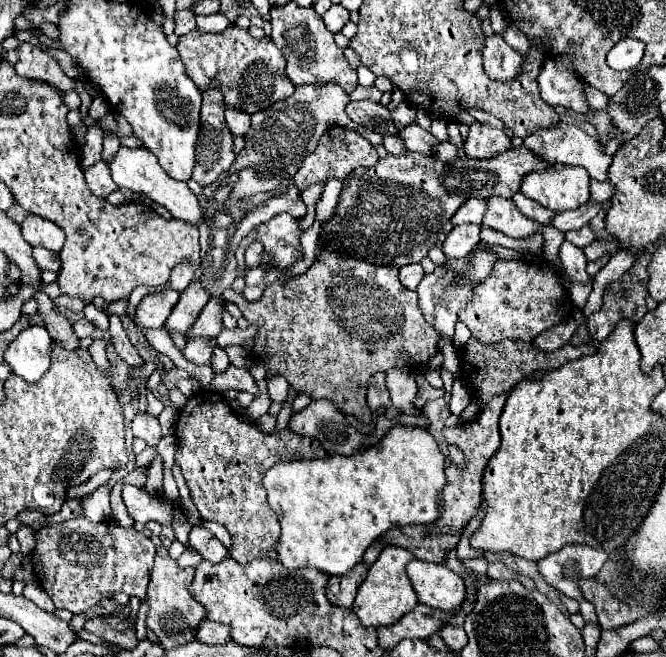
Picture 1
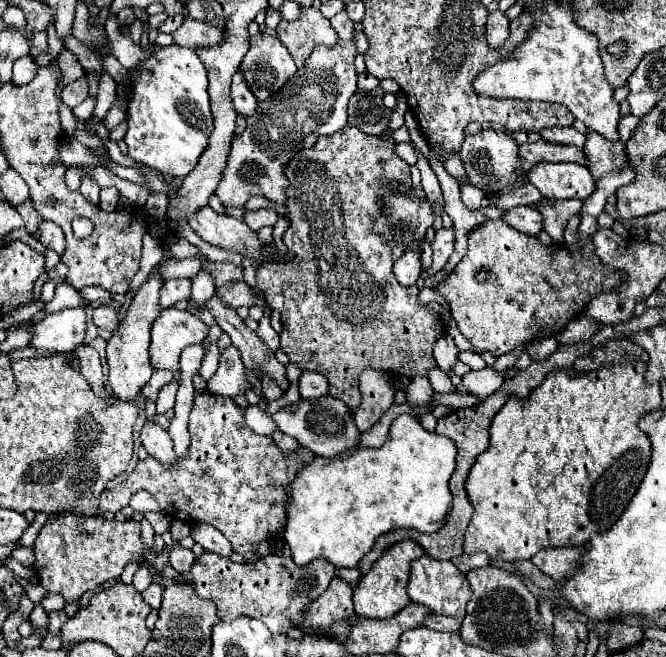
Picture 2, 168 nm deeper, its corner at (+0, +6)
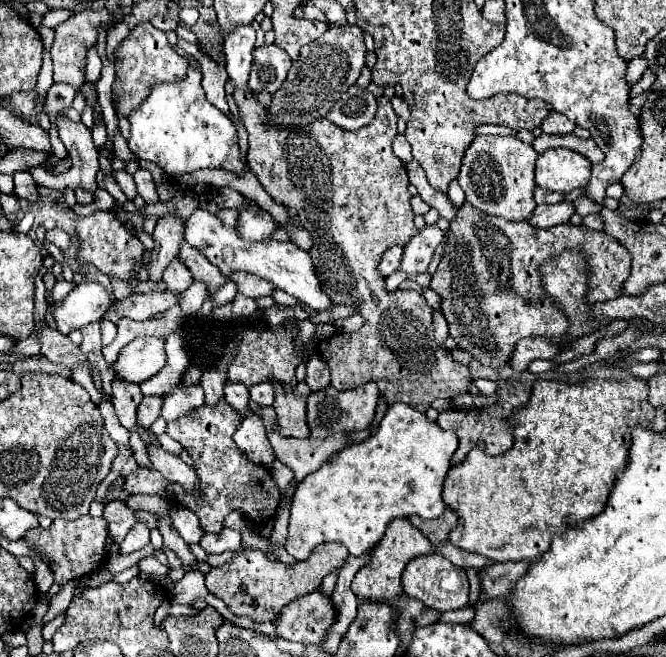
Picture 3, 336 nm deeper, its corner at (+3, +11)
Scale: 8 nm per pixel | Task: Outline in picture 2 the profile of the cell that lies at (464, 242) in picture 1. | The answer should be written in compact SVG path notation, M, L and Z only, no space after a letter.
M440 228L440 230L436 230L434 242L430 246L432 246L432 266L426 272L426 276L436 274L448 262L450 254L454 252L454 230L452 228Z

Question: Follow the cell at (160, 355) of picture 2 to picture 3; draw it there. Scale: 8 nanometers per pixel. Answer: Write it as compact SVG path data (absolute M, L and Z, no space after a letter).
M139 337L125 345L119 359L111 365L113 373L123 381L143 383L157 375L165 365L165 339Z

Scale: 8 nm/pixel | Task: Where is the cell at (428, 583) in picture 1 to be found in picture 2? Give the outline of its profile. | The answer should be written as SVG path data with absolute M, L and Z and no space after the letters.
M424 554L424 556L420 556L418 560L412 562L410 582L408 582L408 596L410 596L412 602L424 604L434 614L454 616L454 618L462 620L466 616L466 604L472 598L472 588L466 580L466 574L460 572L452 562L434 560L428 554Z

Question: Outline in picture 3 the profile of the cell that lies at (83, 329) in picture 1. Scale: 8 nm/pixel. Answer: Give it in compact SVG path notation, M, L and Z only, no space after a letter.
M153 291L149 295L135 295L133 293L133 295L129 295L129 297L121 299L121 301L115 301L113 307L115 307L119 317L145 321L145 319L151 319L153 315L163 313L165 309L177 305L177 301L179 301L177 293Z

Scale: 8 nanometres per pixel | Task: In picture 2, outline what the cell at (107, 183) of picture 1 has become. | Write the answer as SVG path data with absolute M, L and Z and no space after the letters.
M84 178L80 184L80 194L90 202L90 204L98 204L98 194L100 194L100 186L92 180L92 178Z

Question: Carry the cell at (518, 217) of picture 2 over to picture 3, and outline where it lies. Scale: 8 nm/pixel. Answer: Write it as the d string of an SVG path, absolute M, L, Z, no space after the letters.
M561 201L557 205L537 205L533 215L527 221L537 229L549 229L553 225L567 223L573 213L575 213L575 207L573 203L567 203L567 201Z

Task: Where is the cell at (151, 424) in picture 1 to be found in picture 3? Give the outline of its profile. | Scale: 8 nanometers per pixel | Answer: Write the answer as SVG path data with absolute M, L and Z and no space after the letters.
M147 445L147 455L149 455L149 461L151 461L153 469L157 469L163 477L183 485L187 491L197 489L199 481L195 477L193 467L189 467L179 455L169 453L161 445Z

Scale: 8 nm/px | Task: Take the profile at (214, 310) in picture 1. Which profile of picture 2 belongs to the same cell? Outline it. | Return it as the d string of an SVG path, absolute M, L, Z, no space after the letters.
M238 280L238 282L230 282L230 284L224 284L218 290L218 296L232 308L240 308L240 306L254 306L256 304L256 298L252 294L252 288L244 282L244 280Z

